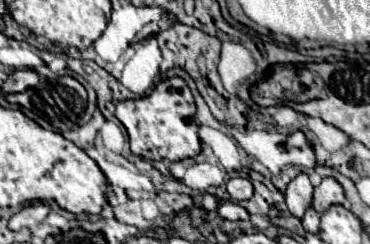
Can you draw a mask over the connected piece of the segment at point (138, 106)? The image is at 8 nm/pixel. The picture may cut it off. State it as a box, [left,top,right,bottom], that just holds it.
[115,76,201,162]

